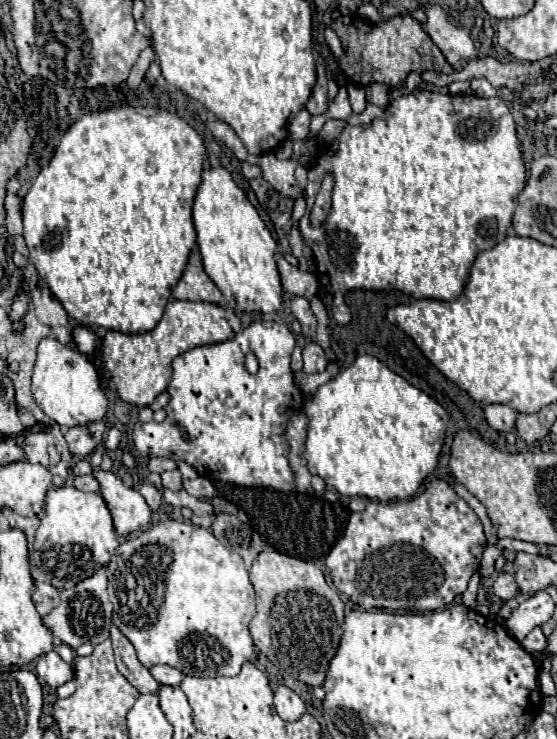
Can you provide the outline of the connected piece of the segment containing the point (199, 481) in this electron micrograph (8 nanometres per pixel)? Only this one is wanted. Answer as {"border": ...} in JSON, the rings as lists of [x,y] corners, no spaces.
{"border":[[[196,477],[196,479],[184,479],[184,483],[182,483],[182,487],[184,487],[184,491],[186,493],[190,493],[190,495],[194,495],[194,497],[206,497],[206,499],[210,499],[210,497],[214,497],[216,495],[216,489],[214,489],[214,485],[206,479],[206,477]]]}

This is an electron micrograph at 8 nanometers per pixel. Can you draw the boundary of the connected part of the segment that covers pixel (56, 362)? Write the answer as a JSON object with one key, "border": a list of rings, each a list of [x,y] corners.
{"border":[[[44,339],[38,345],[38,359],[32,375],[32,393],[38,407],[62,427],[90,425],[106,417],[108,399],[100,389],[94,365],[78,349],[70,349],[58,339]]]}

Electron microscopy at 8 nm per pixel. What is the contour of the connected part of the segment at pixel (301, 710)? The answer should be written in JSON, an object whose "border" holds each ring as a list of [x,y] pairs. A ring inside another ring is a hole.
{"border":[[[280,685],[274,693],[274,707],[284,721],[298,721],[306,713],[304,701],[284,685]]]}

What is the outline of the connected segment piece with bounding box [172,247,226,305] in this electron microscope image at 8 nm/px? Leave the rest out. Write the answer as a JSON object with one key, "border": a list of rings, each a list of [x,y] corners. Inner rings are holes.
{"border":[[[198,247],[192,249],[188,265],[186,265],[178,285],[172,289],[172,297],[186,299],[186,301],[208,301],[208,303],[216,303],[216,305],[226,303],[220,289],[214,285],[214,281],[204,271]]]}

